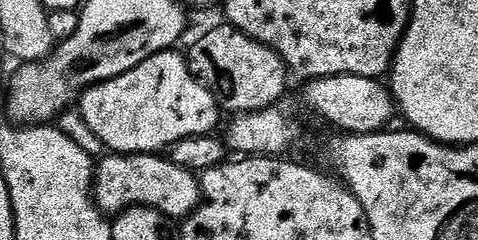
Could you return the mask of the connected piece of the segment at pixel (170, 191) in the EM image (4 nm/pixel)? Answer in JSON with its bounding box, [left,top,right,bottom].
[93,153,203,219]

